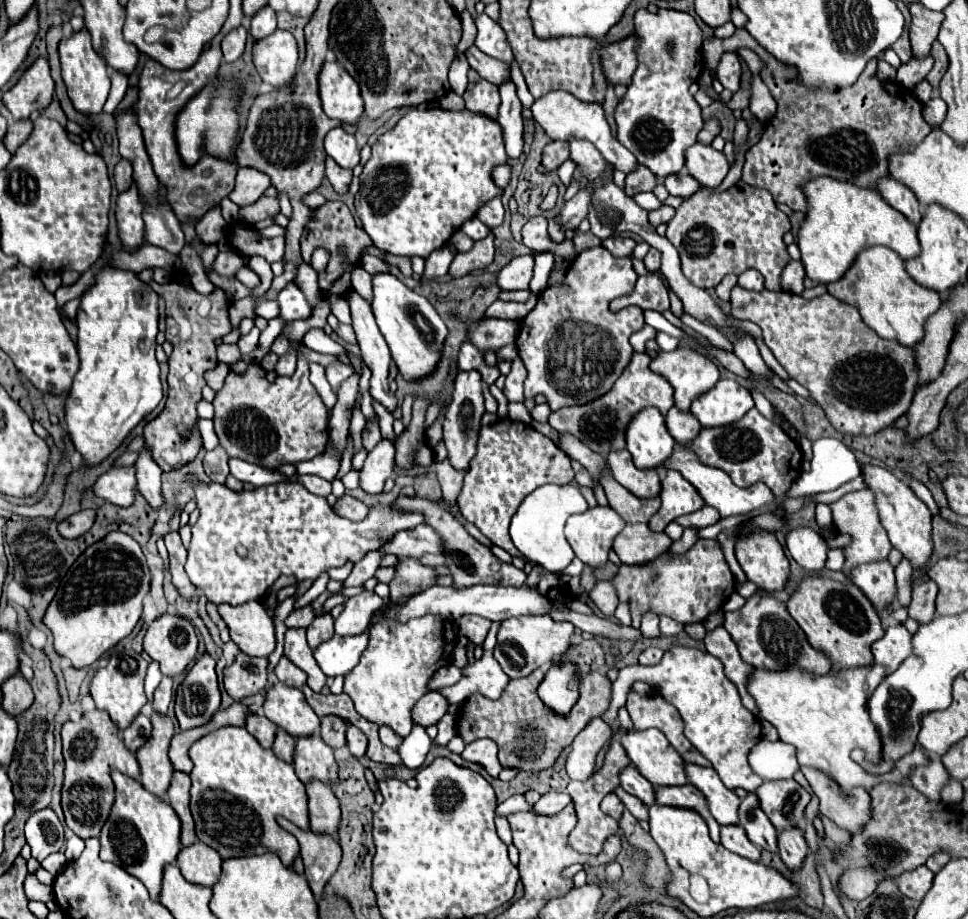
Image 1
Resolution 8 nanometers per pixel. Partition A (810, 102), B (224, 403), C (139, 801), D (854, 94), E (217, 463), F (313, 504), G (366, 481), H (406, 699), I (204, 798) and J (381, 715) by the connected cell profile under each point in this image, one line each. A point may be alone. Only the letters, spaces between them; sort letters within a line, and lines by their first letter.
A D
B
C
E
F
G
H J
I

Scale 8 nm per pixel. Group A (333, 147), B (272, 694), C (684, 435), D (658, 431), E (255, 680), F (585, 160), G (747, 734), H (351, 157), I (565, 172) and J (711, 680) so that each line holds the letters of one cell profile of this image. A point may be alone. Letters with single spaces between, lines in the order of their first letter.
A H
B
C
D
E
F
G J
I

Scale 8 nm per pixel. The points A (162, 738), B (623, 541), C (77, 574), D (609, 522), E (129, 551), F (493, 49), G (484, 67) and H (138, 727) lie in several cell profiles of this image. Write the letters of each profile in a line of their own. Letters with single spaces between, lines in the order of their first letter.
A
B
C E
D
F
G
H

